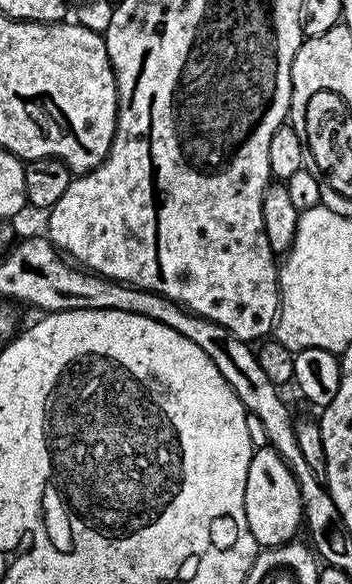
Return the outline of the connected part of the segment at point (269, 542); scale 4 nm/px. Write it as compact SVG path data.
M266 443L253 450L253 462L247 479L247 511L257 541L265 551L287 551L291 545L309 536L308 494L303 491L296 469L287 461L282 448Z

